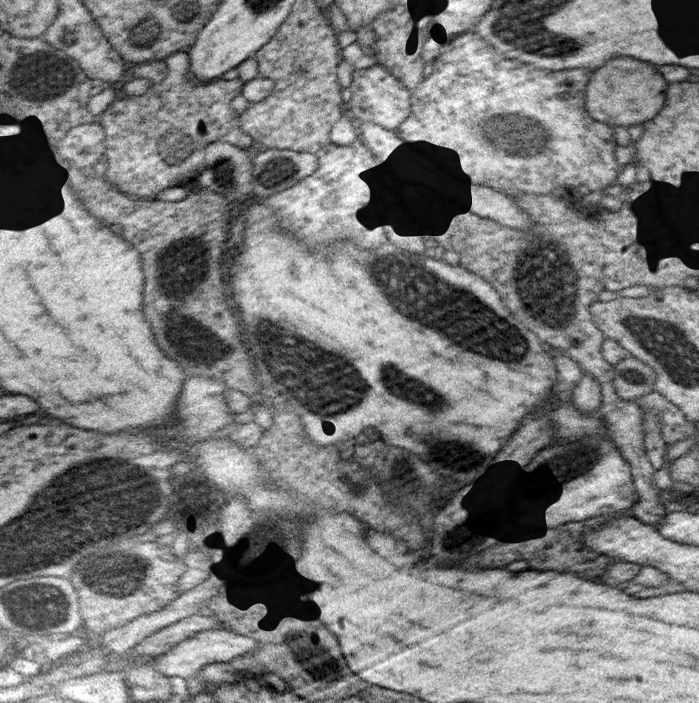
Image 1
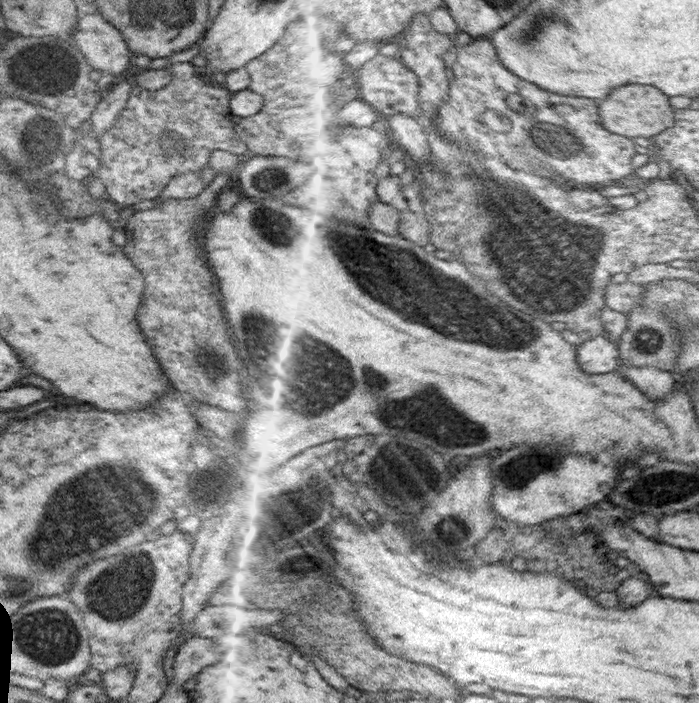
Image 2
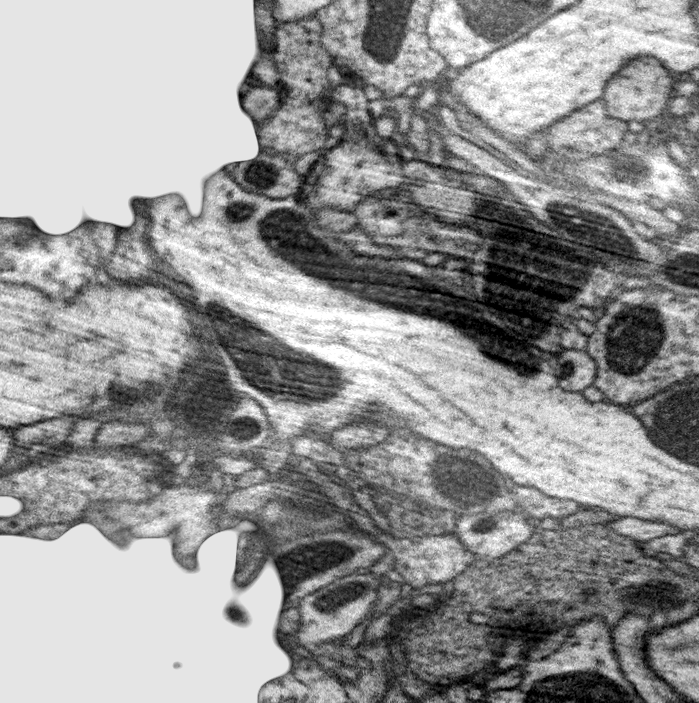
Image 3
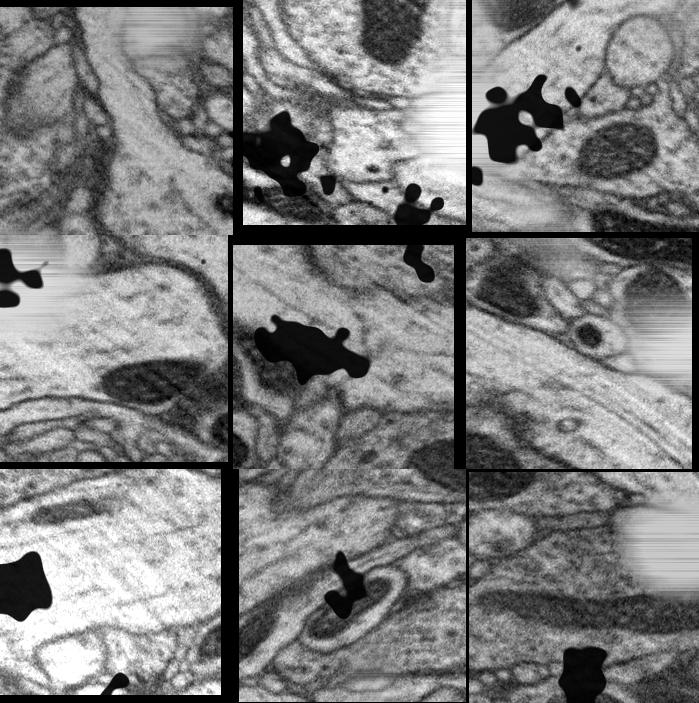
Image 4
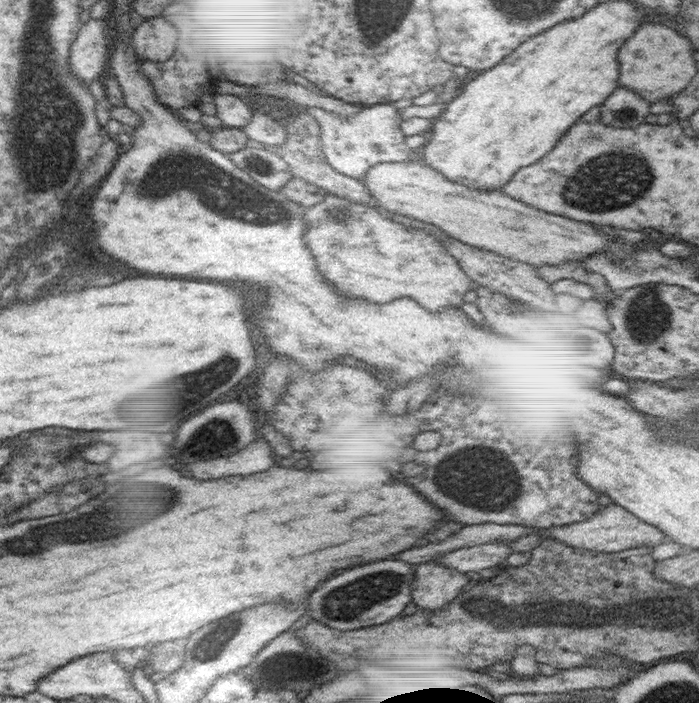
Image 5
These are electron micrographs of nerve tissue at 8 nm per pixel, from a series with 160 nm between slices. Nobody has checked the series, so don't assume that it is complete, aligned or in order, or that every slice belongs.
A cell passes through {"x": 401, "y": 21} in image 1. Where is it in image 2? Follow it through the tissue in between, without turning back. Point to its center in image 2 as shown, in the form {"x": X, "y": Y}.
{"x": 553, "y": 257}

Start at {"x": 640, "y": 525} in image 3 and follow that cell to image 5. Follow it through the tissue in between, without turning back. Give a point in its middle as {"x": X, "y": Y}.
{"x": 611, "y": 529}

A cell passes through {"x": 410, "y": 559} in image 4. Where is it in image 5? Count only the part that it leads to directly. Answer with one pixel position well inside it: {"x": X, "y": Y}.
{"x": 435, "y": 586}

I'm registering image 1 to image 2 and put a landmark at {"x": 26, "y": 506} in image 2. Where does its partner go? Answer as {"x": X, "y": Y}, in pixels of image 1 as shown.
{"x": 9, "y": 507}

